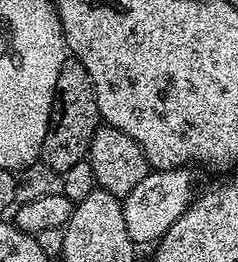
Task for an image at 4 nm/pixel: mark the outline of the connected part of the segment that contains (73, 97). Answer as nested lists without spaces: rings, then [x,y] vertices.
[[[67,57],[63,61],[63,69],[59,69],[59,81],[55,81],[53,112],[49,118],[47,137],[43,141],[40,162],[46,163],[57,172],[71,169],[71,165],[79,165],[79,161],[87,158],[91,137],[95,137],[102,123],[91,73],[83,69],[79,60]]]

